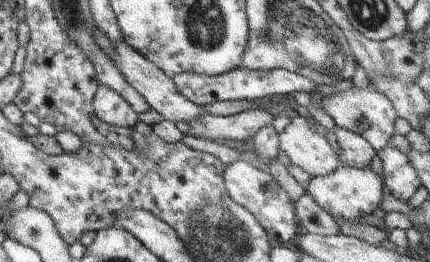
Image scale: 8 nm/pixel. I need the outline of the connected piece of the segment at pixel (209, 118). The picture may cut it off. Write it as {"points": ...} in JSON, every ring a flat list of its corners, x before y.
{"points":[[262,109,246,110,233,116,202,115,189,123,190,135,244,142,253,138,259,129,272,126,272,120,272,115]]}

